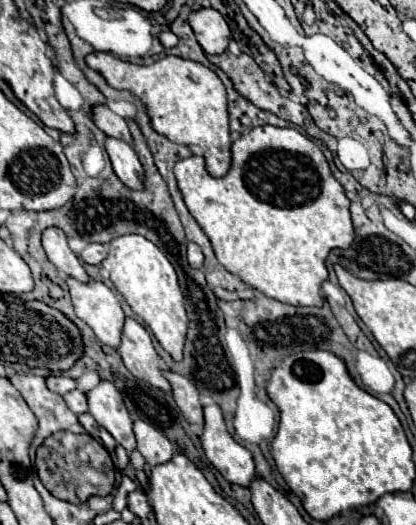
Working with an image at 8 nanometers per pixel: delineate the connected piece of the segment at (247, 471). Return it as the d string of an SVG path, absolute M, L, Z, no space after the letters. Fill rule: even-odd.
M219 406L205 408L205 426L201 436L207 460L215 470L231 484L249 488L255 480L255 462L251 452L237 444L225 428L225 420Z

